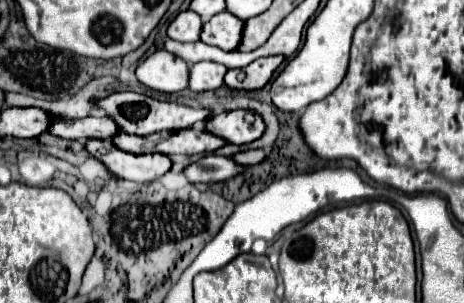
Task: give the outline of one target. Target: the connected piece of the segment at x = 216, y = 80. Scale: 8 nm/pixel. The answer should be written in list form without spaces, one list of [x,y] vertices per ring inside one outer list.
[[[200,61],[194,63],[190,67],[190,83],[188,89],[194,93],[202,93],[202,91],[214,91],[218,87],[224,85],[224,75],[226,75],[226,67],[218,65],[214,61]]]

